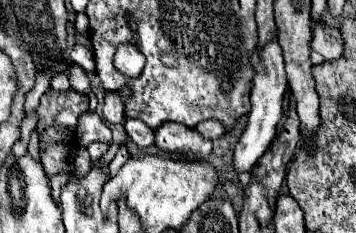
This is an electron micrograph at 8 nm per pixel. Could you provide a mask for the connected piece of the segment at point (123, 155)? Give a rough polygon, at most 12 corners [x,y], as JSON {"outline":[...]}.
{"outline":[[125,142],[120,144],[116,159],[110,163],[114,175],[130,158]]}

